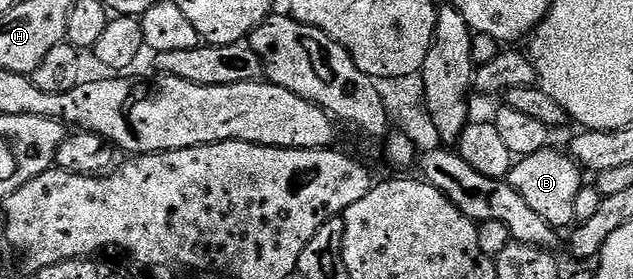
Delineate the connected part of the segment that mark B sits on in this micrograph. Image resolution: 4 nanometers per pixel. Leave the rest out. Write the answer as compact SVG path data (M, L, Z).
M548 149L532 155L524 155L512 166L507 182L525 197L526 203L556 229L570 228L575 223L573 204L577 202L577 193L585 186L585 175L578 163L566 150Z

